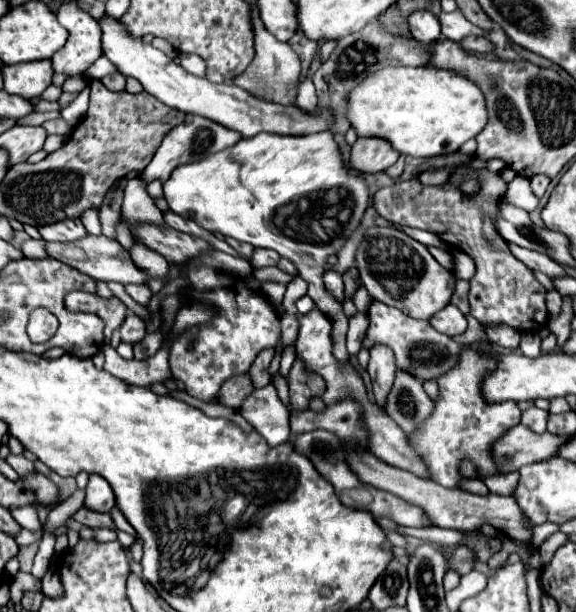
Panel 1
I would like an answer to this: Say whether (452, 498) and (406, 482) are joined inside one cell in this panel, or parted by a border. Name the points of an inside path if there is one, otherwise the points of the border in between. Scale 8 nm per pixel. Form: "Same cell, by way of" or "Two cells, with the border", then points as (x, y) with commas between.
Same cell, by way of (442, 493)

